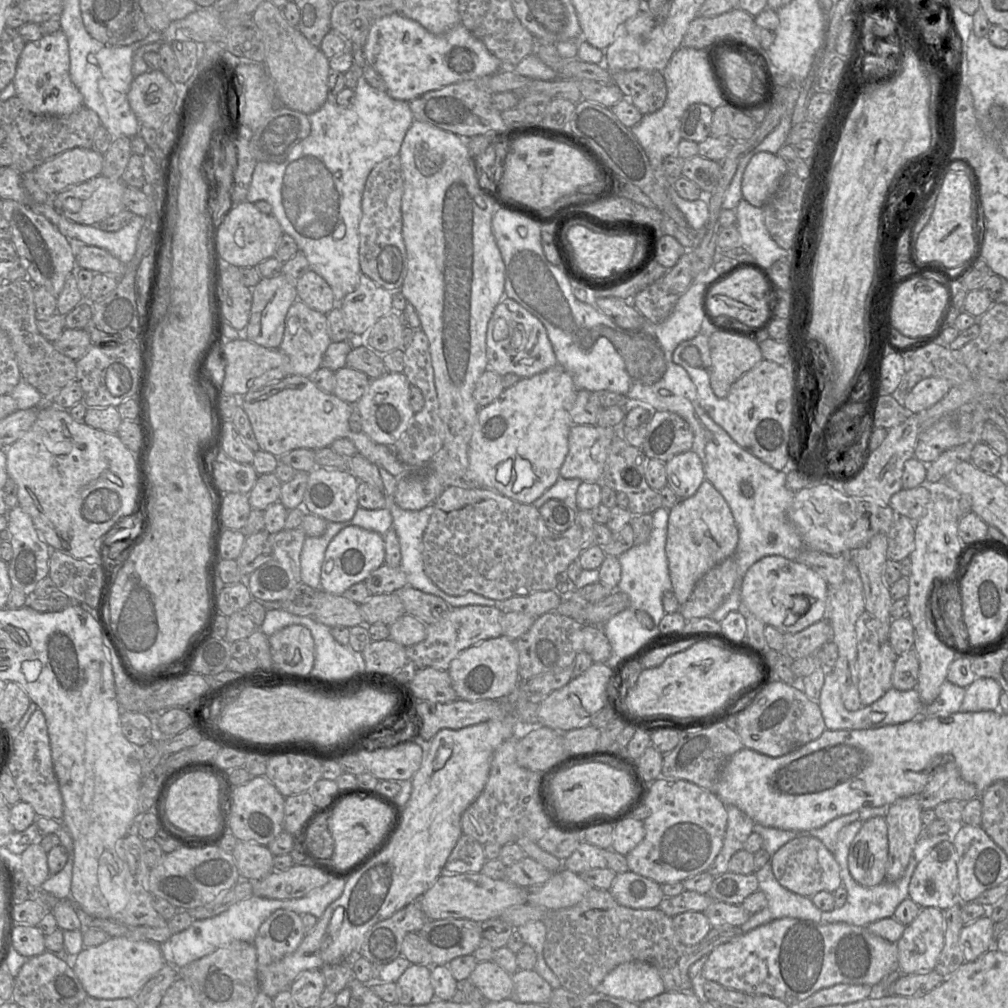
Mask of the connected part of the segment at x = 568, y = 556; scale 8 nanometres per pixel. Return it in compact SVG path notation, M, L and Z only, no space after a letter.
M453 485L434 502L434 512L423 535L423 564L426 575L445 593L452 596L474 592L493 600L555 588L556 576L567 570L580 554L595 544L591 510L578 510L573 524L563 532L549 529L539 510L522 504L499 492L482 487Z

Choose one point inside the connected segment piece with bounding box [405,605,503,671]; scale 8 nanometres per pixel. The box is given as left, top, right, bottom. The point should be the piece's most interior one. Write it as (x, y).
(462, 627)

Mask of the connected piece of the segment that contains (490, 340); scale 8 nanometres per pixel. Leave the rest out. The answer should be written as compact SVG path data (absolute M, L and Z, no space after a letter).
M506 296L496 306L486 334L487 369L502 377L513 373L521 378L550 369L557 360L544 325L524 307Z

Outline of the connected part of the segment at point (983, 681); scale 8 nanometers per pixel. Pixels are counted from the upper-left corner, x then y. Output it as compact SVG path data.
M978 678L967 688L961 712L999 710L999 699L1003 692L999 683L992 678Z

